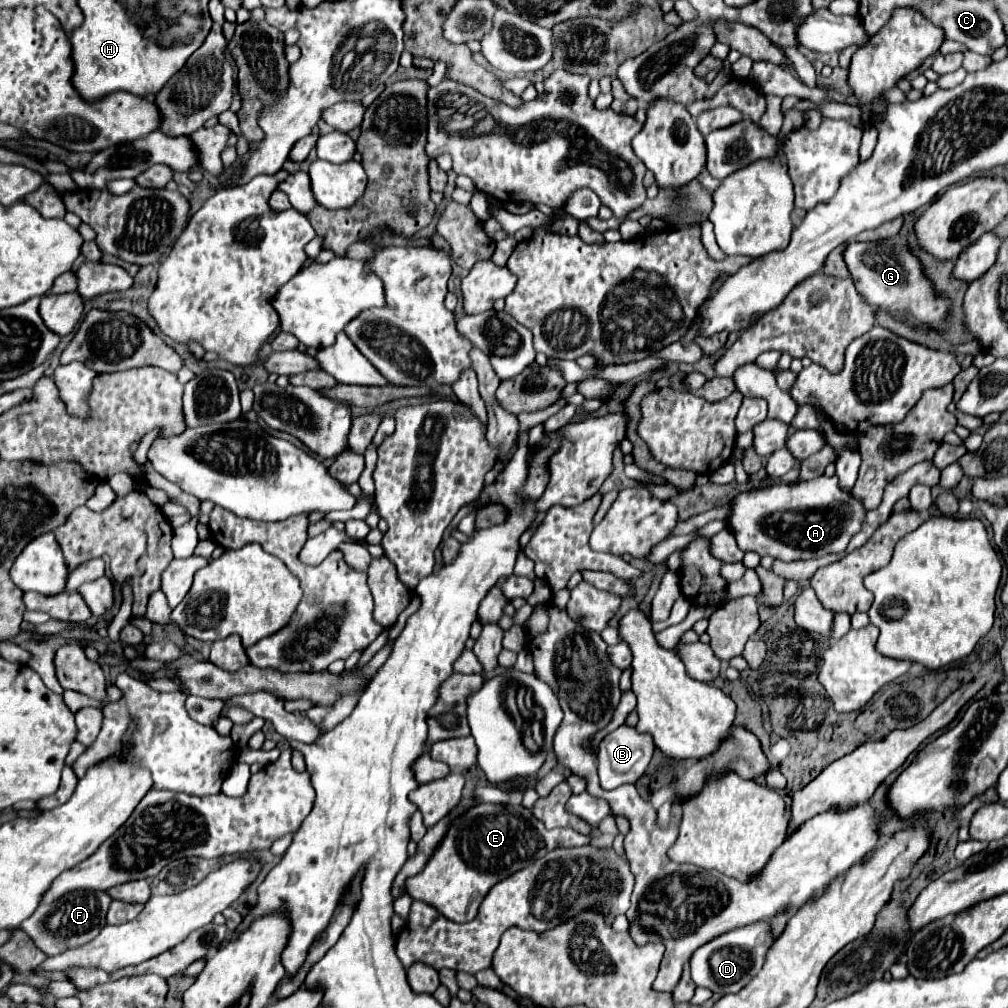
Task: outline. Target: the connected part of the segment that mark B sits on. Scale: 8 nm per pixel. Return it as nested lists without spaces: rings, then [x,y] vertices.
[[[621,725],[615,731],[611,731],[599,743],[599,779],[601,779],[601,787],[603,789],[615,789],[623,783],[635,783],[645,773],[653,751],[655,751],[655,745],[653,745],[649,733],[637,733],[629,725]]]

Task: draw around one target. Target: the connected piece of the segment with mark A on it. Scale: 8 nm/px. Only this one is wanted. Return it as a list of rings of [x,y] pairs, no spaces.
[[[823,473],[815,479],[797,481],[793,485],[773,485],[739,493],[733,499],[727,523],[743,551],[757,551],[761,557],[771,555],[781,561],[799,561],[843,553],[851,537],[861,531],[865,517],[867,509],[863,501],[851,491],[843,491],[837,475],[827,477]]]

